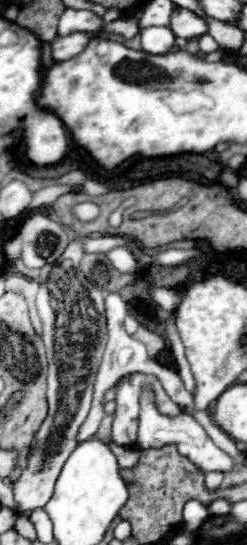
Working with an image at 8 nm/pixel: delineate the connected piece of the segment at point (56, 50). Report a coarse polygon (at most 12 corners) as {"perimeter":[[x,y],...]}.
{"perimeter":[[83,32],[57,36],[51,56],[57,62],[77,56],[89,42]]}

